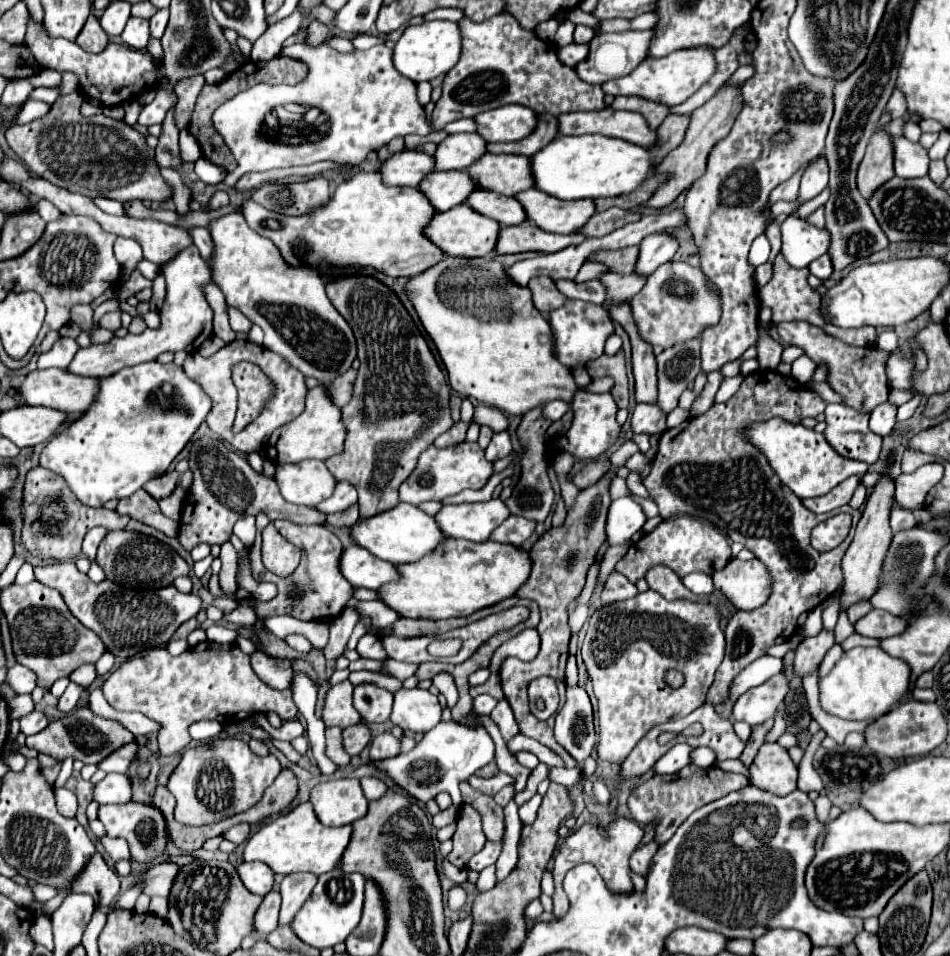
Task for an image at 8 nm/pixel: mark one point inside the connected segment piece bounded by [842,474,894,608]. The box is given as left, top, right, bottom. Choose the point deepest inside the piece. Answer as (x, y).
(861, 565)

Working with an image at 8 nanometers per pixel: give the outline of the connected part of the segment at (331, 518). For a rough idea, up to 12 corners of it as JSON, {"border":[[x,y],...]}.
{"border":[[358,504],[326,516],[328,524],[348,528],[360,518]]}

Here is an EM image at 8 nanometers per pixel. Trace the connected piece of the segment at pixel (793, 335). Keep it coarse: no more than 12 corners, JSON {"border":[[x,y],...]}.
{"border":[[780,322],[846,406],[868,414],[888,400],[886,352],[848,346],[808,322]]}

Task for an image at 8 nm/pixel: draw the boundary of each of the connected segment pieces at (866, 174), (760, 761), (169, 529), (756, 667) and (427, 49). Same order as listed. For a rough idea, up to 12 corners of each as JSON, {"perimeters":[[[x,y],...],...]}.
{"perimeters":[[[878,130],[860,162],[864,200],[894,178],[890,134]],[[764,744],[750,782],[786,796],[796,790],[798,766],[788,750]],[[138,490],[116,510],[172,538],[178,522],[164,516],[158,502]],[[762,656],[730,684],[730,696],[716,706],[730,720],[734,702],[782,668],[782,658]],[[448,20],[404,30],[394,68],[412,82],[446,74],[460,58]]]}

